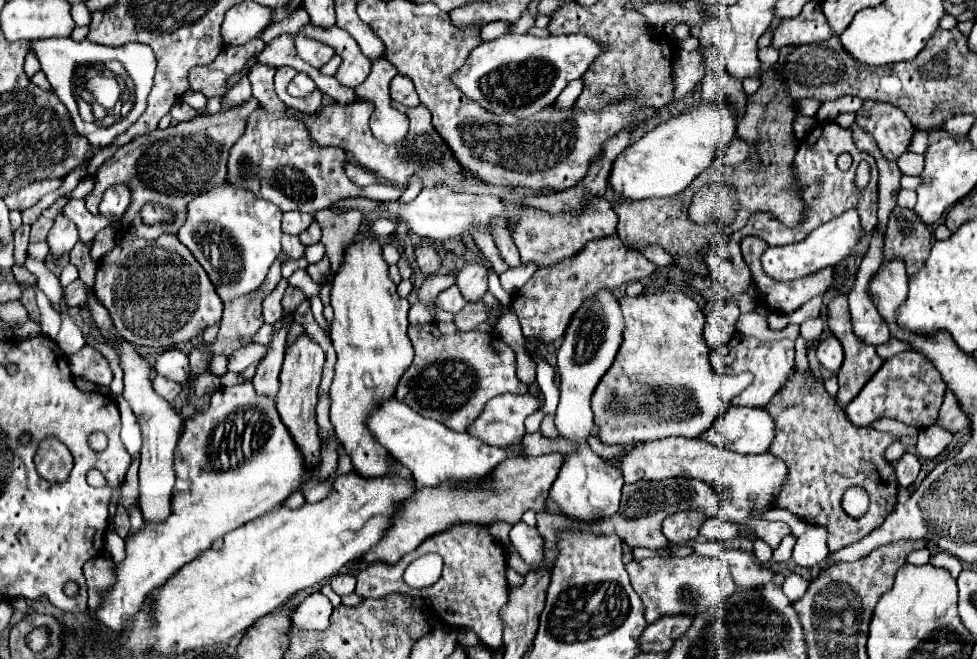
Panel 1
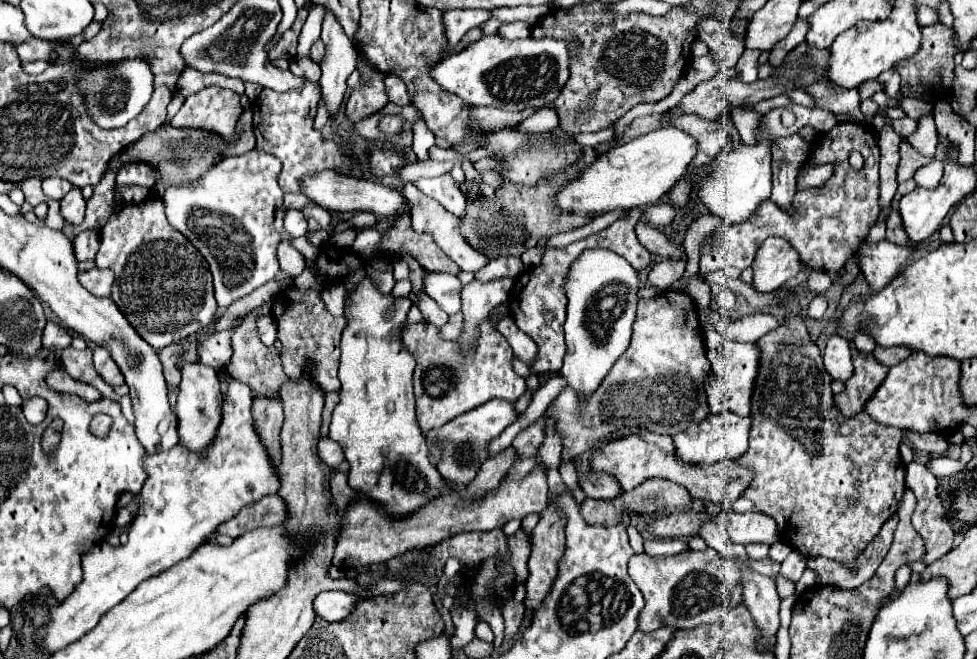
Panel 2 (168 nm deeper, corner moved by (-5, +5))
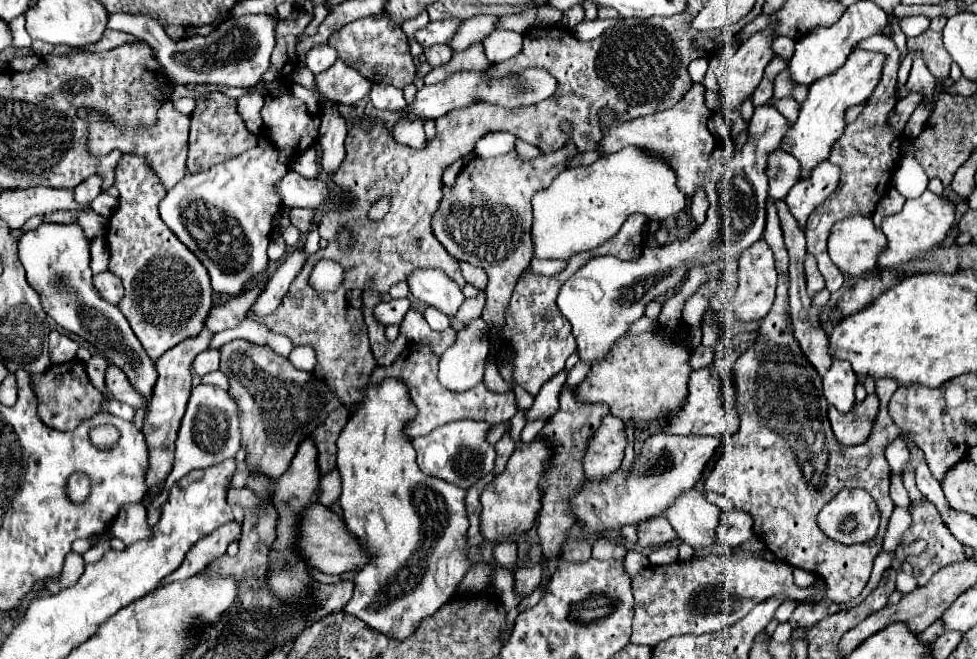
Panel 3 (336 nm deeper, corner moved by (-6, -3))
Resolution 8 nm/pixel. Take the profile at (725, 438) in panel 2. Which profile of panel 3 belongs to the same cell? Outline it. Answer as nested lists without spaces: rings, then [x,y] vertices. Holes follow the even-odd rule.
[[[664,433],[652,435],[652,437],[646,439],[646,443],[642,447],[642,453],[636,457],[636,461],[632,465],[632,473],[630,473],[628,479],[620,469],[620,471],[616,471],[614,475],[610,475],[608,479],[604,479],[600,483],[586,481],[584,489],[576,495],[576,499],[572,499],[572,513],[576,515],[576,519],[580,523],[584,523],[586,529],[590,529],[590,533],[604,533],[604,531],[620,529],[620,527],[632,525],[632,523],[638,525],[644,519],[664,515],[664,511],[668,507],[672,507],[672,503],[684,491],[690,491],[702,479],[702,473],[704,473],[708,461],[714,457],[714,453],[718,449],[718,443],[720,443],[718,437],[700,437],[700,435],[682,437],[682,435],[664,435]]]

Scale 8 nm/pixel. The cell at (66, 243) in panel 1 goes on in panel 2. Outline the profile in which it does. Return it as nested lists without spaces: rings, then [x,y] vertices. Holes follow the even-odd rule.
[[[73,187],[63,199],[61,199],[61,215],[69,223],[81,223],[85,213],[85,199],[81,195],[79,187]]]

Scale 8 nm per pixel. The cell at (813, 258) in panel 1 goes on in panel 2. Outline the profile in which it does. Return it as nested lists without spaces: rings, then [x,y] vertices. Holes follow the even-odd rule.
[[[769,237],[757,249],[753,261],[753,281],[751,287],[765,295],[791,281],[803,271],[799,253],[781,237]]]

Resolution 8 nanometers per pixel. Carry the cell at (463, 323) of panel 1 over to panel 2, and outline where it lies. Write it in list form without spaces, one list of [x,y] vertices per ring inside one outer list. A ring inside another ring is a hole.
[[[455,313],[449,317],[449,321],[439,329],[439,337],[447,339],[447,341],[455,341],[459,337],[459,331],[463,327],[463,315]]]

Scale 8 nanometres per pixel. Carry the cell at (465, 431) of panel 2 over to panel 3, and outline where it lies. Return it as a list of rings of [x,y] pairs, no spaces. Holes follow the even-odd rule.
[[[454,421],[436,431],[412,439],[412,445],[418,453],[420,469],[430,477],[440,477],[448,483],[454,483],[462,489],[470,489],[478,479],[486,477],[494,469],[496,449],[488,443],[488,433],[492,425],[480,421]]]

